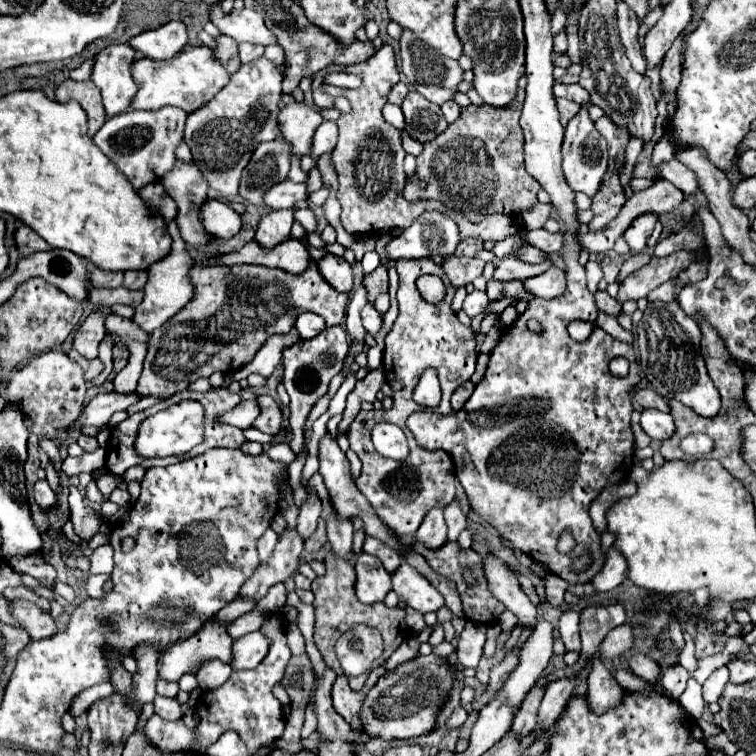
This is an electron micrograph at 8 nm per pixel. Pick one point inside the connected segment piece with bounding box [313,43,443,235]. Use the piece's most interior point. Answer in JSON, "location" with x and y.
{"location":[369,158]}

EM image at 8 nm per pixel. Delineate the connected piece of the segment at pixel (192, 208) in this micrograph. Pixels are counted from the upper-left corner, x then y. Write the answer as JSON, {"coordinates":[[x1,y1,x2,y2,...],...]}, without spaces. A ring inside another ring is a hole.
{"coordinates":[[177,161,175,167,161,179,165,191,177,203,177,227,183,241,205,245,211,237,199,223,199,205,207,201,207,181,193,163]]}

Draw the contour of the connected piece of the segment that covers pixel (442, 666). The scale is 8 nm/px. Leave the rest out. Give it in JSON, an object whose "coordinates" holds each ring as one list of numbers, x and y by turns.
{"coordinates":[[431,653,427,657,417,655,415,659,395,667,367,693,361,709,363,731,385,741,409,739,431,733,437,723,437,715,455,683,455,667,447,659]]}

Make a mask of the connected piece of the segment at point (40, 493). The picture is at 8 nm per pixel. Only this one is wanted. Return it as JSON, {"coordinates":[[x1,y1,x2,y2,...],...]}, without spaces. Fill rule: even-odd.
{"coordinates":[[37,481,35,487,33,487,33,493,35,493,35,503,43,509,47,509,55,503,55,493,51,491,47,481]]}

